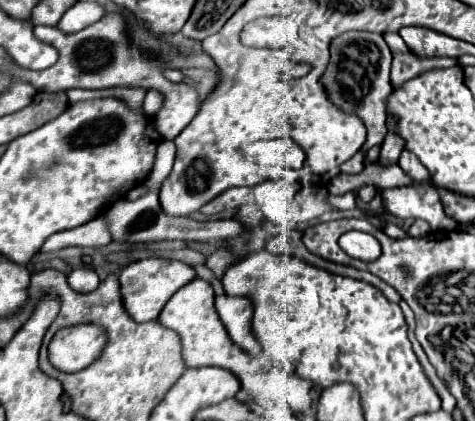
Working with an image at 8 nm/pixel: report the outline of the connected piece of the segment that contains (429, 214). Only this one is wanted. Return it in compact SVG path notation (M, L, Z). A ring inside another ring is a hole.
M412 182L402 188L380 190L384 210L396 218L426 220L432 232L452 231L459 224L444 214L438 188L432 182Z

